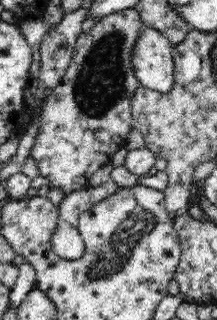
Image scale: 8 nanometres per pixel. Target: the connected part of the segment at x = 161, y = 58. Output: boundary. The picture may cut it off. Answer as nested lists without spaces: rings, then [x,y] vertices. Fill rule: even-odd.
[[[144,27],[133,47],[133,70],[142,89],[167,93],[173,89],[175,64],[173,64],[174,43],[159,30]]]

